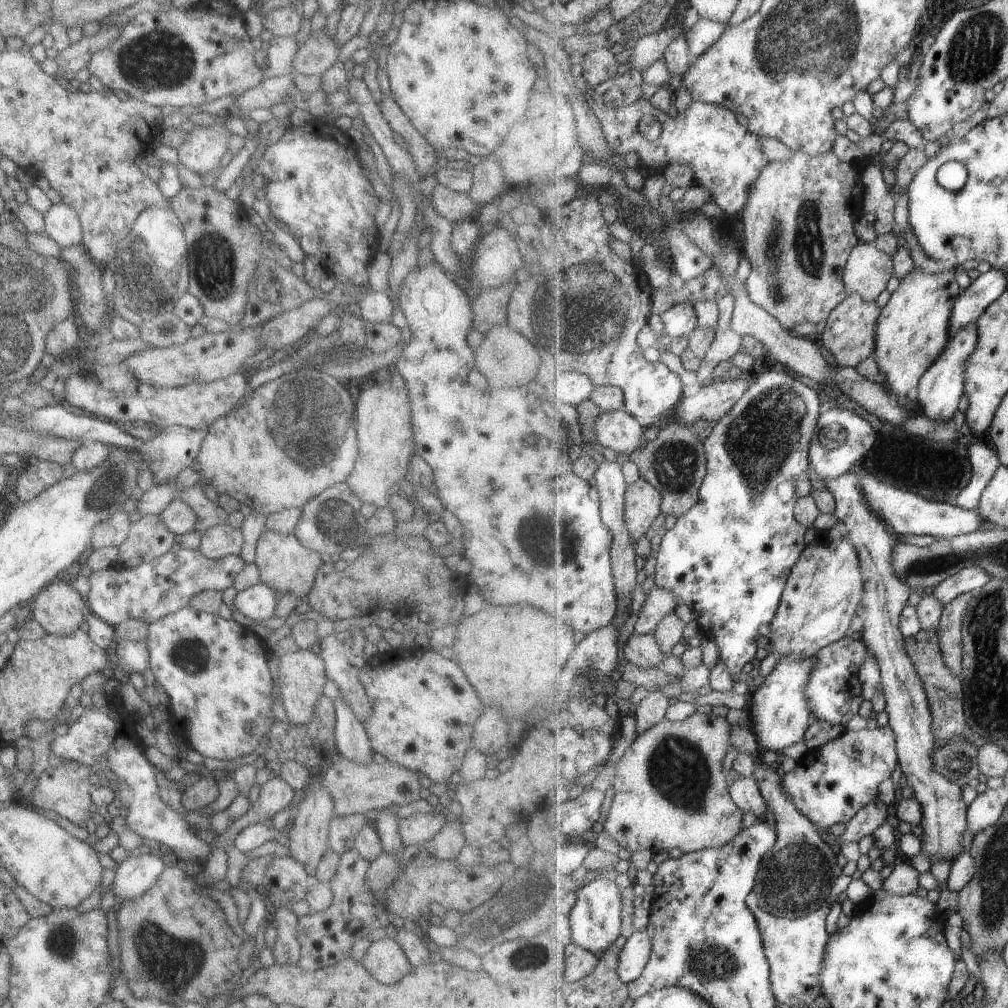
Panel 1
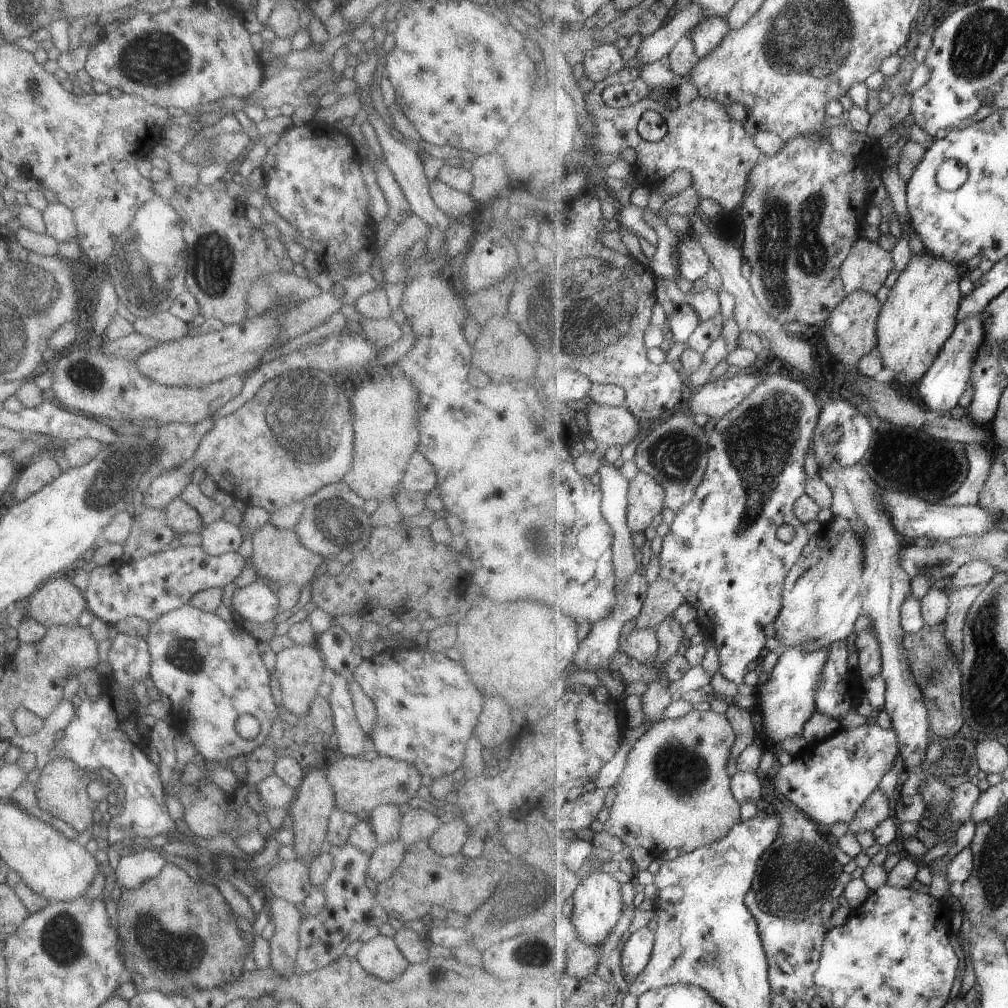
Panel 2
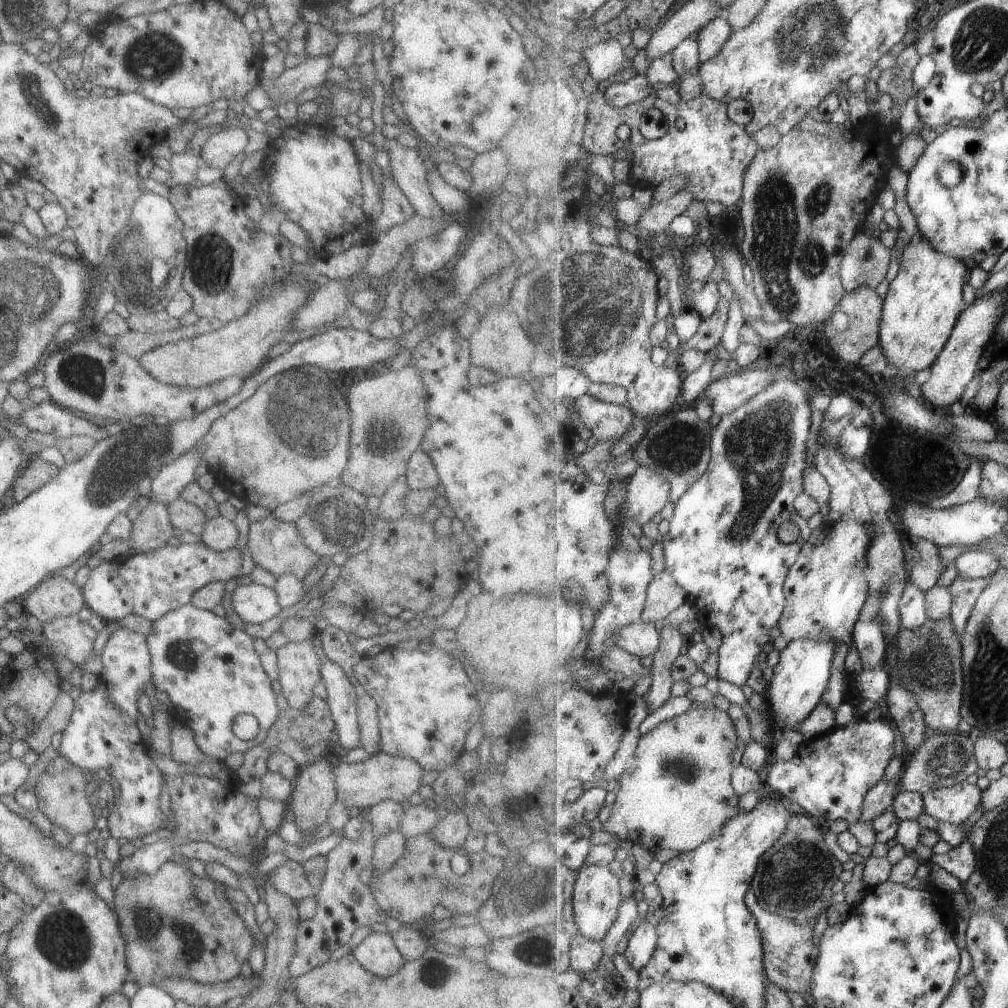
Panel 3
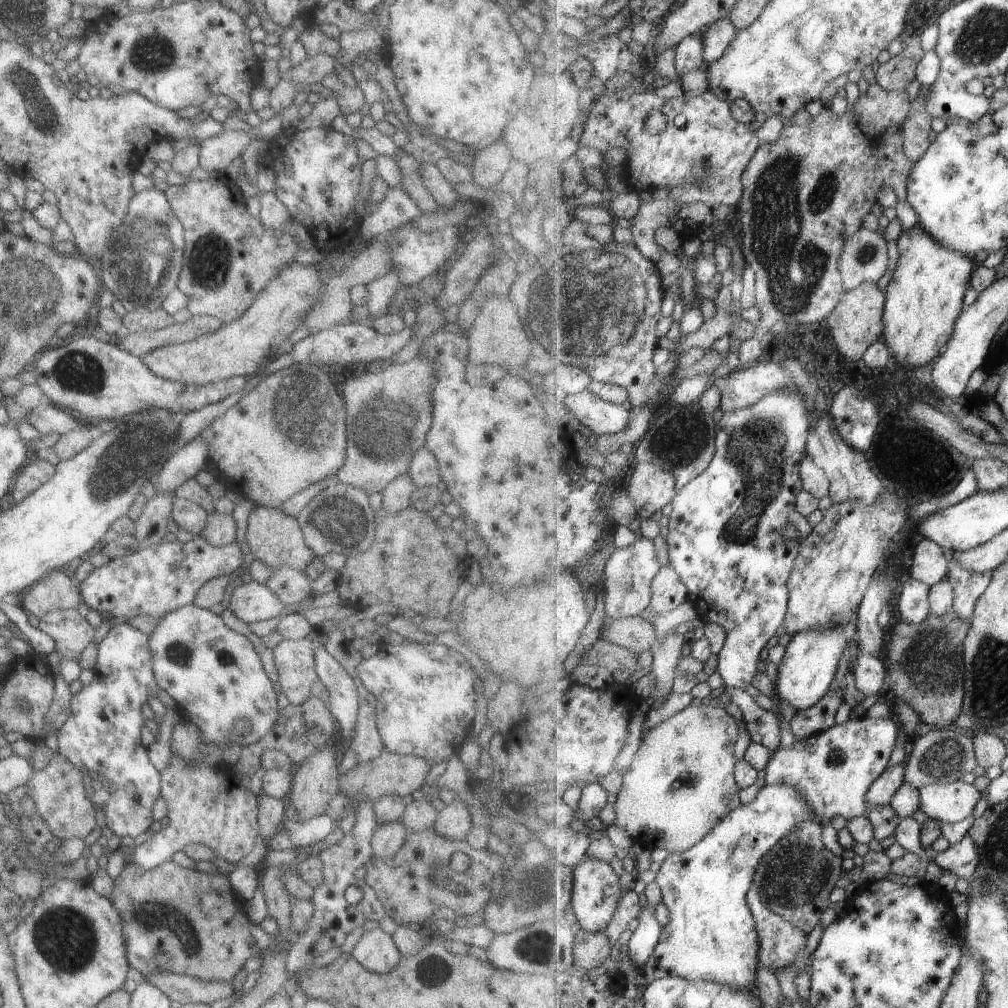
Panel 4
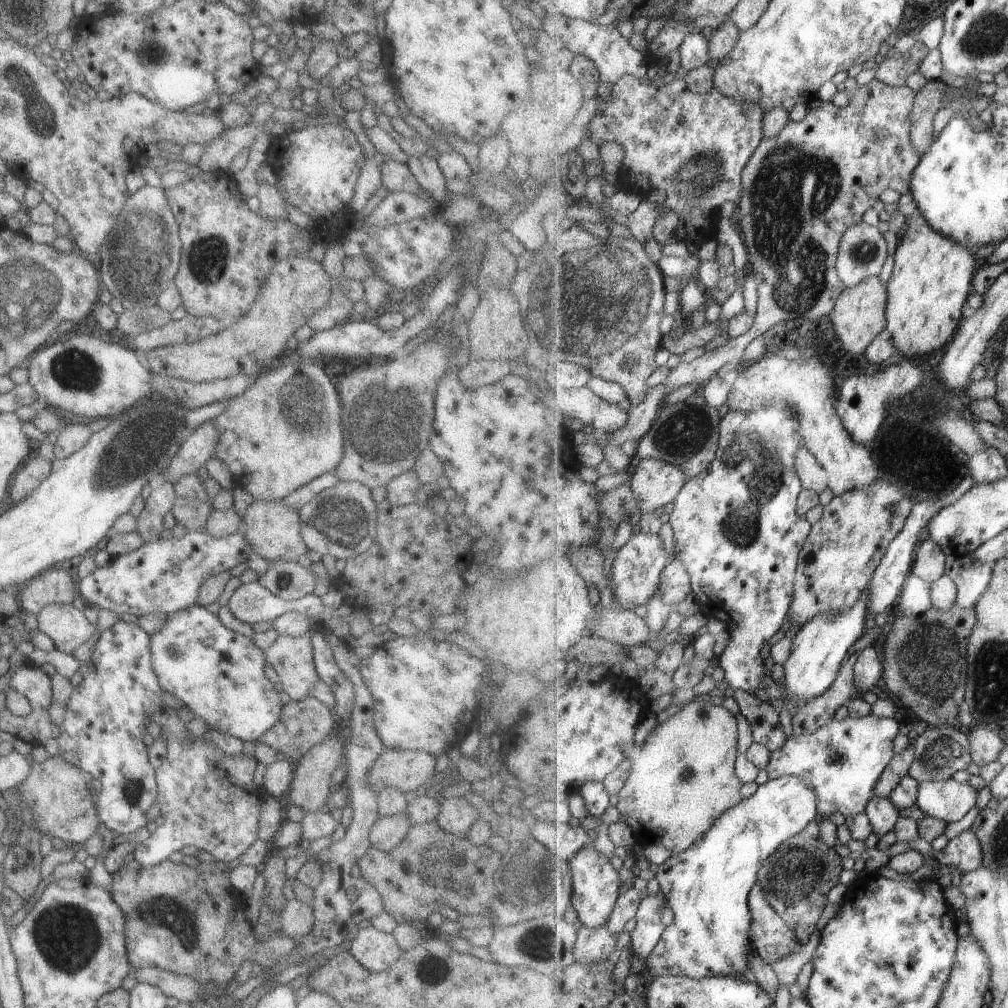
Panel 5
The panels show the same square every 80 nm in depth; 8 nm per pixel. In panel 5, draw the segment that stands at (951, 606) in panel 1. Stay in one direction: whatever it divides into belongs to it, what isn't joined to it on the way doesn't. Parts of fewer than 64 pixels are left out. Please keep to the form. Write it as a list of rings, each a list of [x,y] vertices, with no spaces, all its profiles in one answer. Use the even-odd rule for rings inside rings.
[[[943,548],[947,554],[945,574],[958,586],[956,604],[966,609],[975,608],[977,601],[989,588],[993,578],[994,565],[979,564],[973,557],[956,556],[950,548]]]

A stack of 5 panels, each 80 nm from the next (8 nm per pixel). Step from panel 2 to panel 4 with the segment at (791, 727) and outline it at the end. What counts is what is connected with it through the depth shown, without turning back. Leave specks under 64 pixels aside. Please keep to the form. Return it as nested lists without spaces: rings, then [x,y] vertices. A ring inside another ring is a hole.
[[[858,614],[842,627],[825,631],[809,629],[797,633],[786,646],[783,662],[778,665],[778,675],[774,681],[775,695],[788,702],[797,712],[815,706],[832,688],[835,687],[837,666],[843,654],[854,648],[857,634]]]

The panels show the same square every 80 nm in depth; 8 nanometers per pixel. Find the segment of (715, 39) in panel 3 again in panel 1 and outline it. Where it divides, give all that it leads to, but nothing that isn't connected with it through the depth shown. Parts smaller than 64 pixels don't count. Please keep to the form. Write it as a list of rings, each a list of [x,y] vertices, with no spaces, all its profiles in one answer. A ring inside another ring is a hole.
[[[699,18],[689,30],[685,30],[685,38],[690,44],[690,51],[700,57],[723,36],[727,25],[711,20]]]

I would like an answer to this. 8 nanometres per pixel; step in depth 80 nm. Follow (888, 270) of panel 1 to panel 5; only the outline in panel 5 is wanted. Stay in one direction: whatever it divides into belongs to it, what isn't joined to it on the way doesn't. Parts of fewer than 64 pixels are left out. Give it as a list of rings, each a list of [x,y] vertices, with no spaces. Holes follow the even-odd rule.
[[[857,223],[848,228],[841,241],[837,272],[847,287],[857,286],[865,279],[881,274],[887,254],[887,240],[881,230]]]

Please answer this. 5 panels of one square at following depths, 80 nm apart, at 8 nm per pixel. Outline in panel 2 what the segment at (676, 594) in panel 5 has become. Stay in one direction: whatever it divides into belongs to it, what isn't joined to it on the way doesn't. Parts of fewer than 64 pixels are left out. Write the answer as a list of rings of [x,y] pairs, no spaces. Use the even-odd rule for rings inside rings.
[[[659,576],[650,584],[641,614],[636,618],[640,629],[651,629],[671,616],[683,602],[683,593],[673,584]]]

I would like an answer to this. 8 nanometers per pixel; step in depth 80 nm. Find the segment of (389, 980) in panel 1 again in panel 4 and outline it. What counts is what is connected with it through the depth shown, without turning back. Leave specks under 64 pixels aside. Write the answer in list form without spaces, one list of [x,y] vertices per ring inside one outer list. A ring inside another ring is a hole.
[[[380,928],[364,930],[350,955],[365,970],[381,974],[389,972],[402,958],[392,944],[391,935]]]

